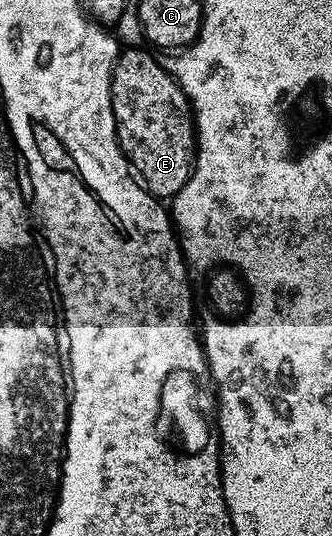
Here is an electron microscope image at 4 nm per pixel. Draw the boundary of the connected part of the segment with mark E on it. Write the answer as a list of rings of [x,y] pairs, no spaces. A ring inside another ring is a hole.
[[[140,46],[125,47],[116,58],[111,74],[111,106],[114,112],[116,138],[126,155],[129,165],[142,181],[145,189],[161,200],[176,196],[185,186],[195,161],[196,133],[195,117],[188,97],[182,92],[172,75],[165,69],[163,63]]]

